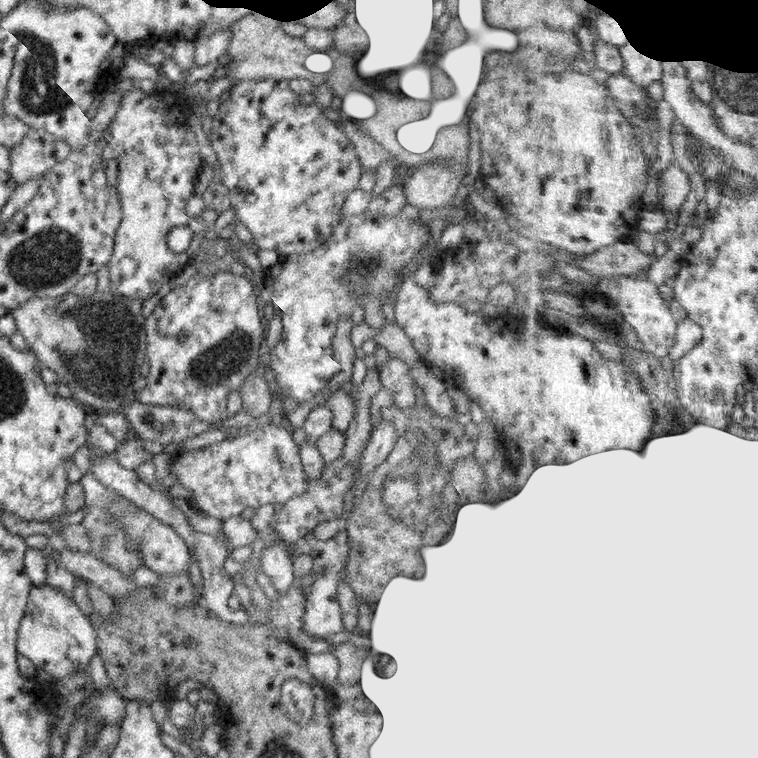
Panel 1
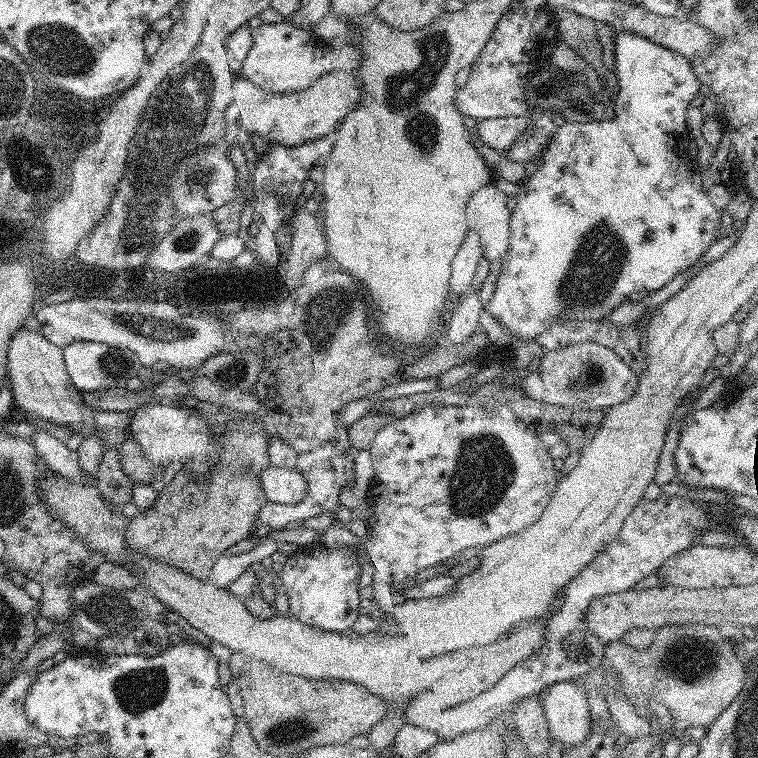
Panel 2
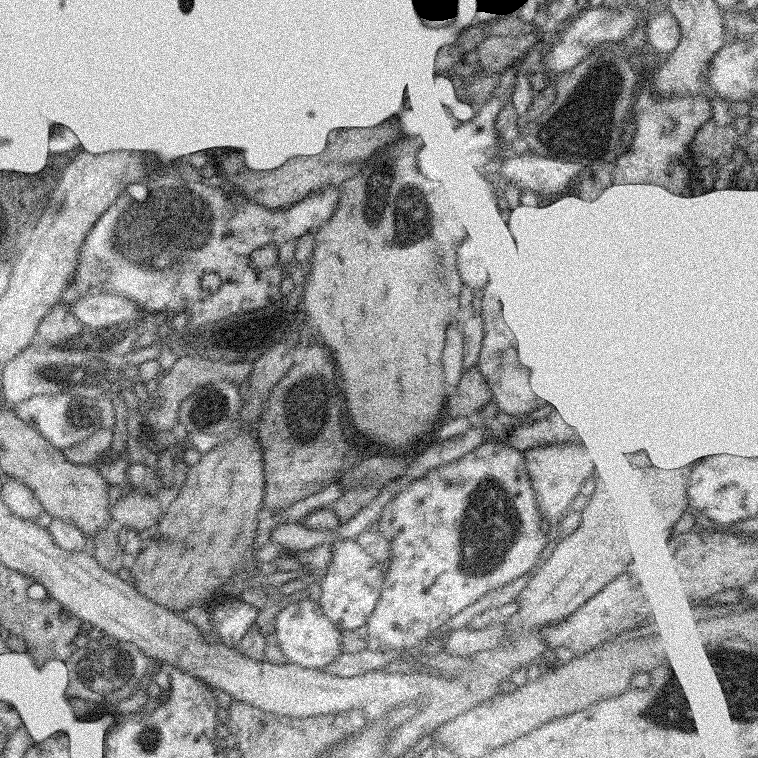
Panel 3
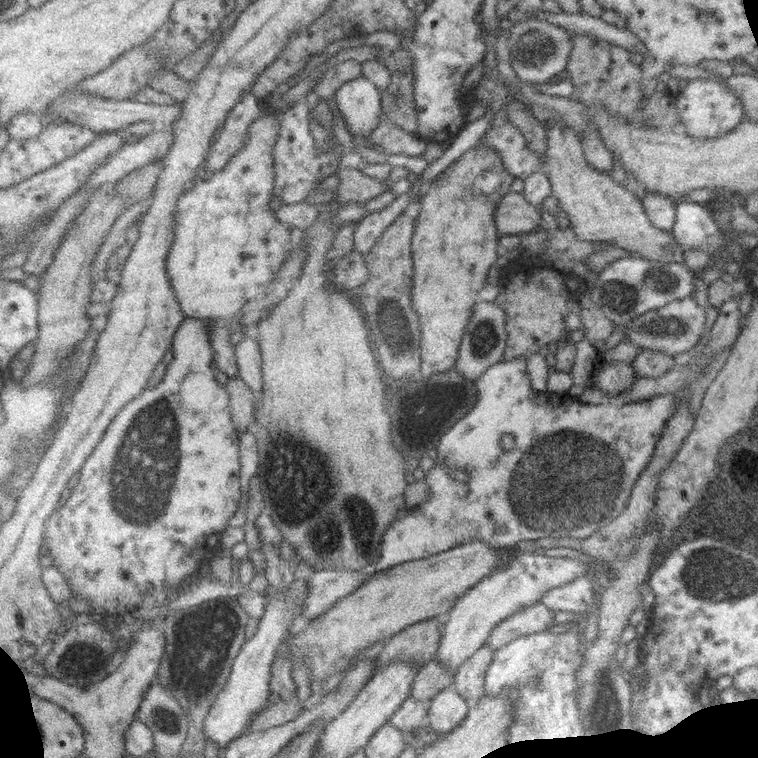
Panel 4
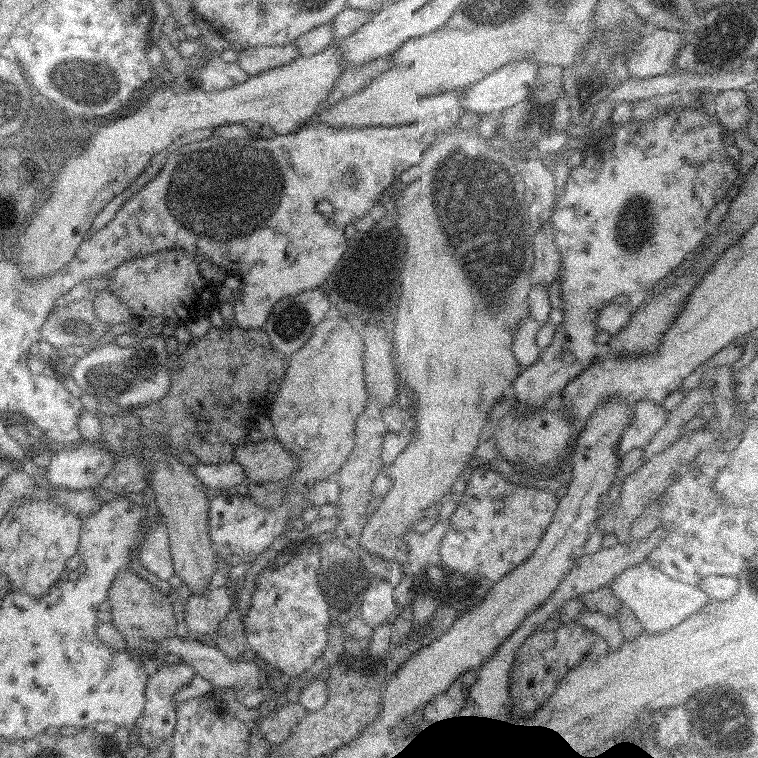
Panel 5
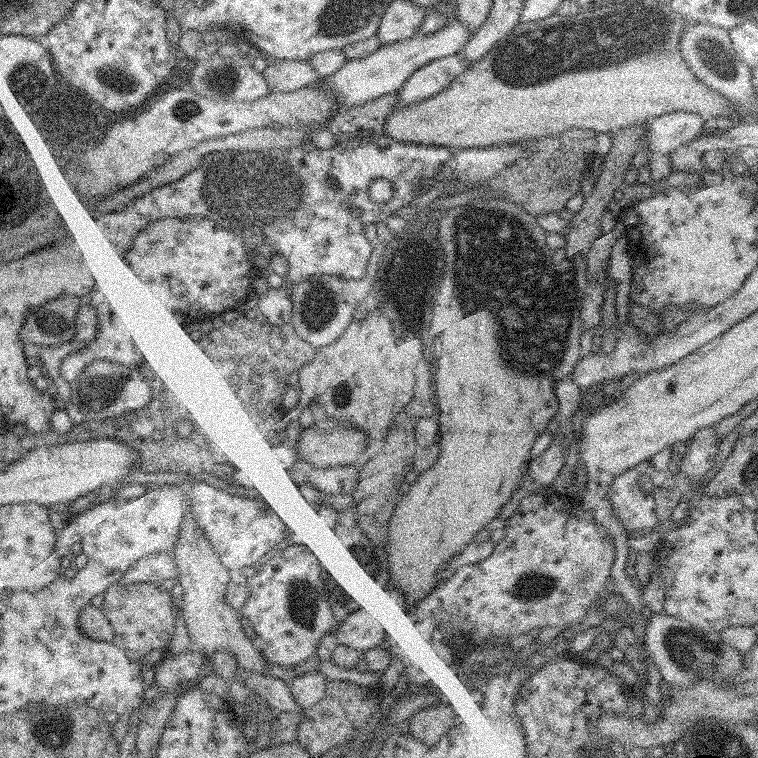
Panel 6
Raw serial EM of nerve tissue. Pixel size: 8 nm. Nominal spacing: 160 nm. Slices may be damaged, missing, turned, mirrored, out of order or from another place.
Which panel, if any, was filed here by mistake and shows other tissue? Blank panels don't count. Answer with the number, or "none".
1

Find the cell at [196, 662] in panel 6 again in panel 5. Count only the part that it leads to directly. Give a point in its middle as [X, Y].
[157, 723]

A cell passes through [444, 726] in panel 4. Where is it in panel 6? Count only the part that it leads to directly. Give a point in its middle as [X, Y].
[402, 20]

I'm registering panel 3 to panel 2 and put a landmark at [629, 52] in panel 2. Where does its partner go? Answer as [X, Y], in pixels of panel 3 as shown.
[636, 88]

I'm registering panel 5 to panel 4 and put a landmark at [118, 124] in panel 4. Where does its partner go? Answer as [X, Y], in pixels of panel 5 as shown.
[624, 575]

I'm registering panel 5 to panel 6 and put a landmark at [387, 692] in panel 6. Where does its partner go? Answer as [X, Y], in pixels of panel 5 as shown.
[393, 655]

